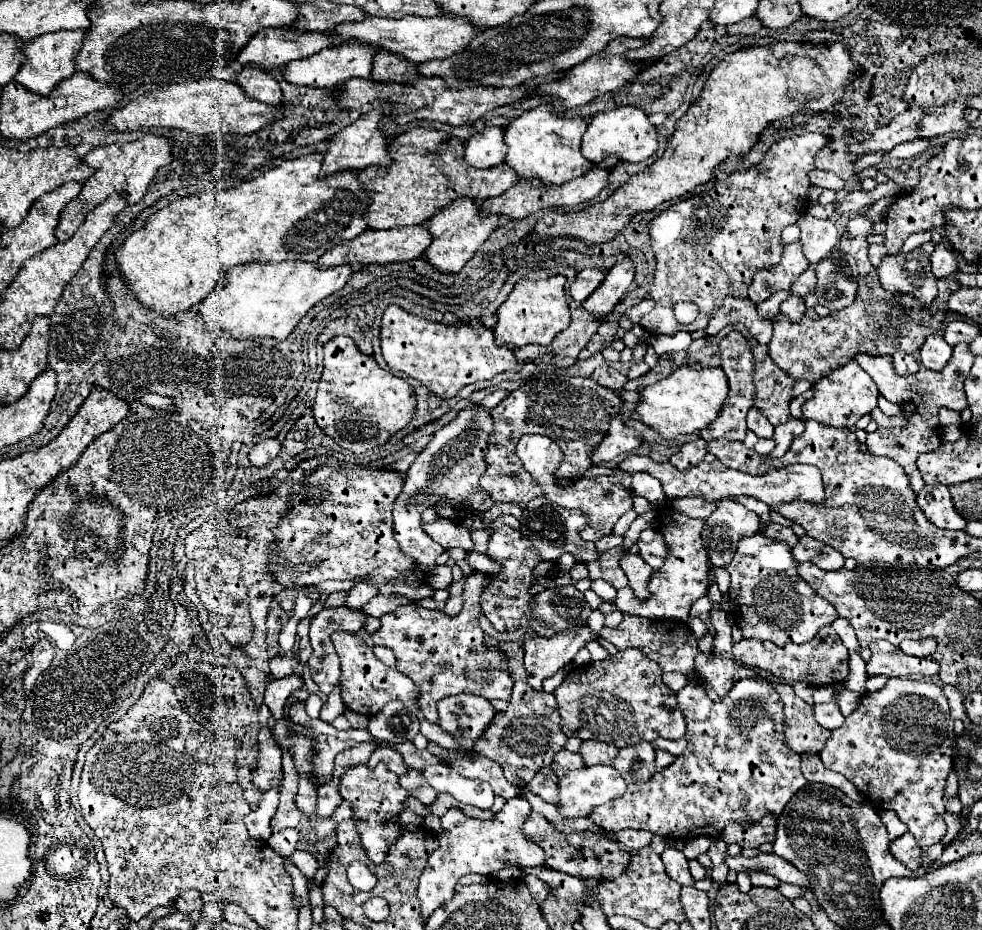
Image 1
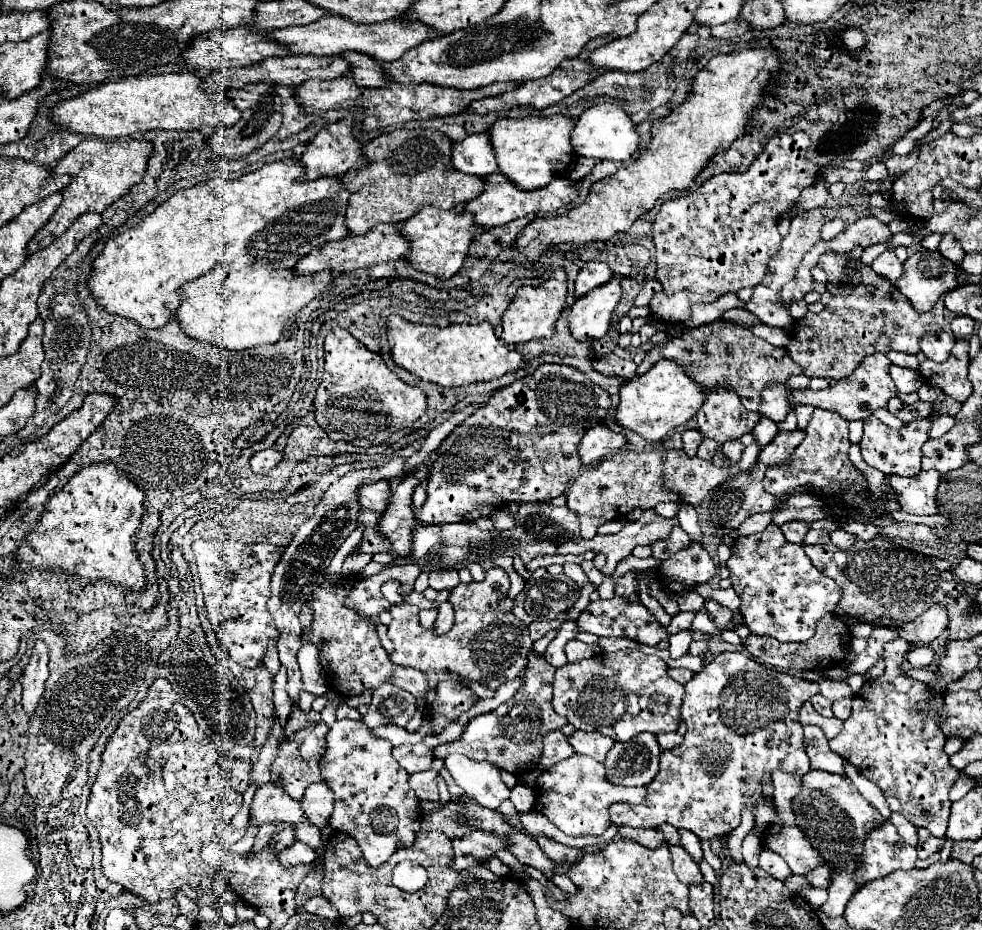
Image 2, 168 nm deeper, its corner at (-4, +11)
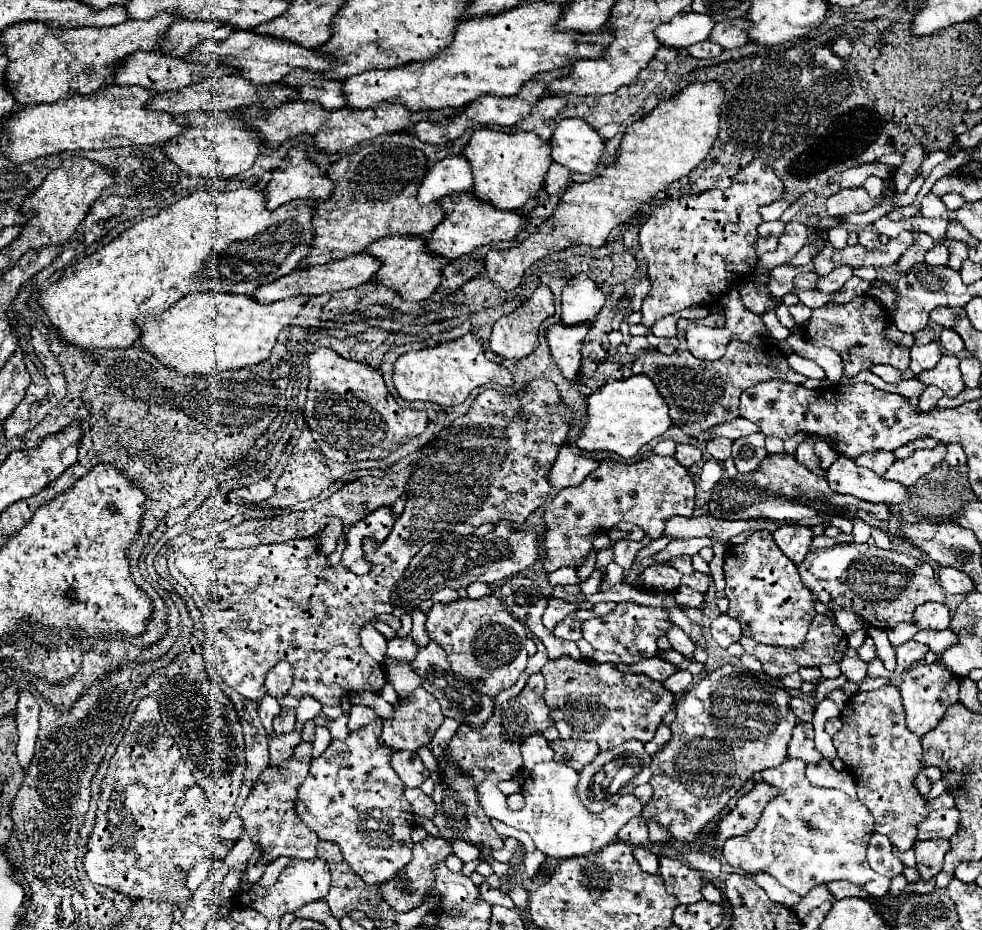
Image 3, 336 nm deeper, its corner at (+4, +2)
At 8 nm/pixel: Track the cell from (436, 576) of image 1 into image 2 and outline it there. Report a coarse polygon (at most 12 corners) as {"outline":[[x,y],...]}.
{"outline":[[456,571],[430,573],[436,591],[454,589],[460,583]]}

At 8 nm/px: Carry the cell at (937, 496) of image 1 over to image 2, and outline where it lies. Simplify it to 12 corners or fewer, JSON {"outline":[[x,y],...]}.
{"outline":[[938,471],[888,475],[898,505],[914,515],[938,513]]}

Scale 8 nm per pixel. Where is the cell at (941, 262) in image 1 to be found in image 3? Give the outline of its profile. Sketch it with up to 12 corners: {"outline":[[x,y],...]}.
{"outline":[[936,244],[926,252],[926,264],[946,266],[948,248]]}

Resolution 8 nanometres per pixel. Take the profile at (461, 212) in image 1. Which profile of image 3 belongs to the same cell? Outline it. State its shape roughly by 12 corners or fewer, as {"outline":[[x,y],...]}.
{"outline":[[386,236],[366,254],[408,302],[432,296],[448,260],[424,236]]}

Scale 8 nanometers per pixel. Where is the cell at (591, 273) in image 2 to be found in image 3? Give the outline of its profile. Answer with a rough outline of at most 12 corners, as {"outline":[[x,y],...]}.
{"outline":[[586,274],[562,290],[562,324],[594,322],[602,290]]}

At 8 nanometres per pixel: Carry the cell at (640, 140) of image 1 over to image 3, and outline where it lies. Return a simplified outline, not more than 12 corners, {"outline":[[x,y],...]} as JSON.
{"outline":[[582,118],[562,120],[554,162],[592,174],[604,138]]}

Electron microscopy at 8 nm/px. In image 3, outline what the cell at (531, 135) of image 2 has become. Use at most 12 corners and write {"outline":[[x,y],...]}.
{"outline":[[478,128],[464,148],[474,194],[534,200],[552,164],[534,132]]}

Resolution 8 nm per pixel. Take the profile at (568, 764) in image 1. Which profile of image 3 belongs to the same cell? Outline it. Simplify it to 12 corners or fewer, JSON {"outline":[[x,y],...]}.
{"outline":[[542,734],[522,742],[524,768],[552,760],[554,750]]}

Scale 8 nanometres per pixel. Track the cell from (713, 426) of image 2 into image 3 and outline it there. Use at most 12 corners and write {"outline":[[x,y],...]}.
{"outline":[[732,420],[710,430],[712,438],[738,440],[758,432],[748,420]]}

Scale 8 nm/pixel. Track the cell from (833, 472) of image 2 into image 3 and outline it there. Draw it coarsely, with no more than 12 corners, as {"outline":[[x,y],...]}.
{"outline":[[806,436],[796,450],[798,464],[804,464],[818,478],[826,480],[826,470],[814,452],[818,436]]}

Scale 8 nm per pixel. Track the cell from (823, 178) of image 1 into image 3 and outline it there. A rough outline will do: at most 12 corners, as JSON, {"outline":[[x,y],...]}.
{"outline":[[872,162],[834,176],[840,188],[862,186],[868,176],[886,180],[892,166]]}

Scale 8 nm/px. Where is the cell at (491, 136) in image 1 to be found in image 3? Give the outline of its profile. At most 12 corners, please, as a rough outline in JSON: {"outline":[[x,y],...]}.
{"outline":[[448,156],[428,170],[418,202],[470,192],[466,156]]}

